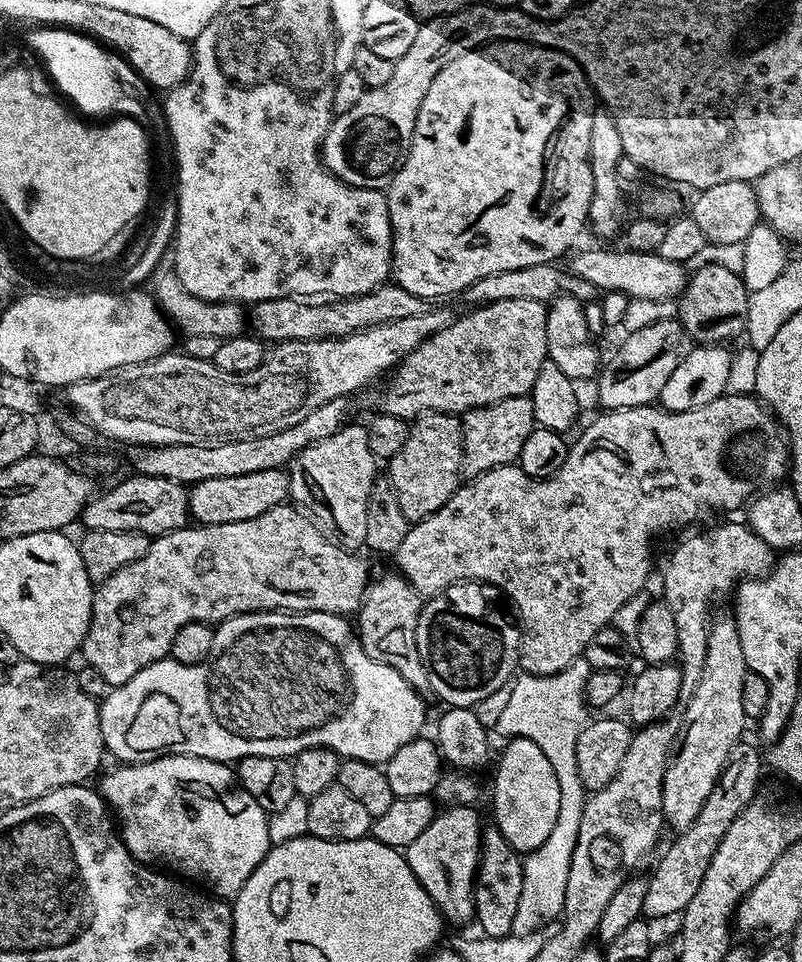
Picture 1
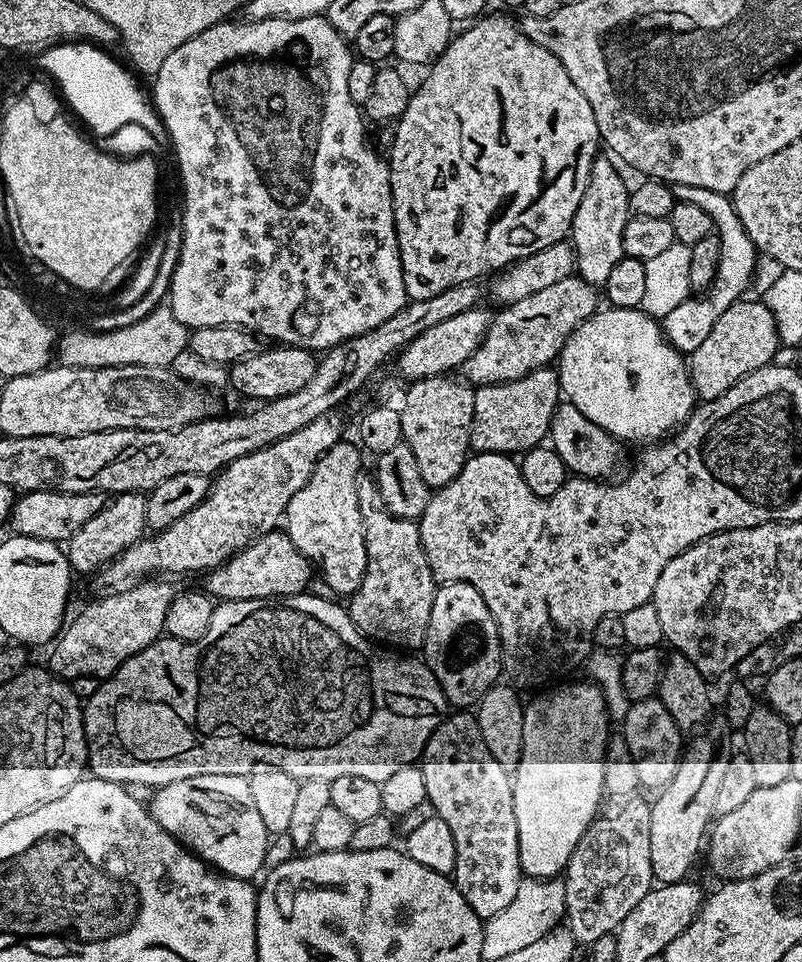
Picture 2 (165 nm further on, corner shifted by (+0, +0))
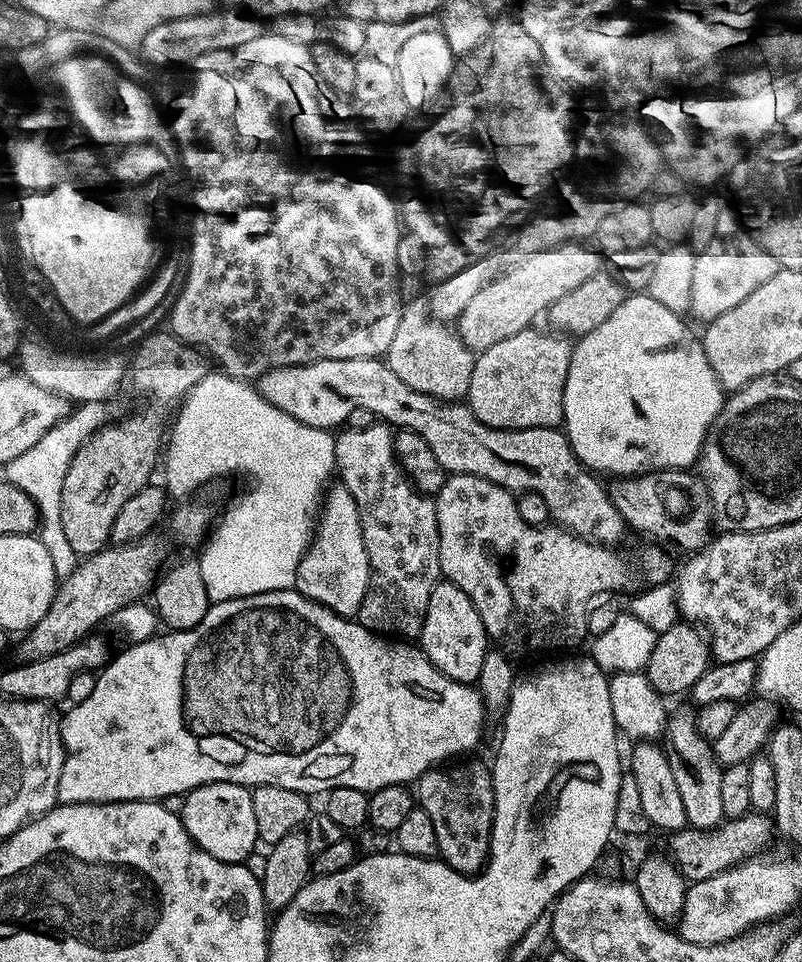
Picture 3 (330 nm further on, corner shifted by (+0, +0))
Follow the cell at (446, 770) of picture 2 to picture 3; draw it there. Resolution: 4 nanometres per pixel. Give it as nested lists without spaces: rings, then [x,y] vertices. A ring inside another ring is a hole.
[[[474,762],[470,770],[444,774],[443,769],[429,769],[416,782],[418,806],[426,810],[438,839],[439,859],[464,875],[475,875],[487,863],[489,838],[492,837],[494,794],[491,769]]]

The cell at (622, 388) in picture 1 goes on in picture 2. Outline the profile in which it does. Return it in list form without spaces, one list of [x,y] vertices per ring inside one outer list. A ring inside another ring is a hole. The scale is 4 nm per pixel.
[[[681,184],[671,185],[671,190],[677,202],[690,202],[706,210],[706,214],[710,214],[714,235],[720,240],[720,262],[712,285],[703,294],[696,294],[684,300],[682,306],[677,306],[674,310],[670,310],[670,314],[662,317],[665,338],[680,353],[691,354],[694,350],[698,350],[698,345],[710,335],[714,322],[718,322],[718,318],[722,318],[722,314],[726,314],[726,310],[730,310],[730,306],[737,304],[747,293],[744,291],[747,290],[748,283],[756,272],[758,253],[754,242],[750,242],[750,234],[746,234],[746,226],[742,226],[742,218],[738,218],[734,210],[729,193],[702,190],[702,186],[682,186]]]

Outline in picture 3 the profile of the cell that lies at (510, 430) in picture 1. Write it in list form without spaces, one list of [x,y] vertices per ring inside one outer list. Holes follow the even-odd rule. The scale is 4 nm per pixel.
[[[533,326],[522,330],[514,334],[514,338],[505,338],[490,346],[490,350],[477,355],[474,374],[470,374],[466,403],[478,422],[491,428],[560,428],[563,425],[564,391],[573,345],[559,340],[555,331],[539,332],[538,329],[539,327]]]

